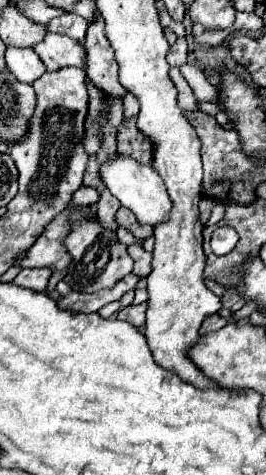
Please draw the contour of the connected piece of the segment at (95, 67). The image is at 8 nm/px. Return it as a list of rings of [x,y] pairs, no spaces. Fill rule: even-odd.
[[[97,18],[97,22],[89,24],[87,38],[87,78],[105,94],[115,100],[123,100],[127,90],[121,88],[117,80],[117,60],[113,54],[113,48],[109,46],[109,40],[105,36],[103,20]]]

